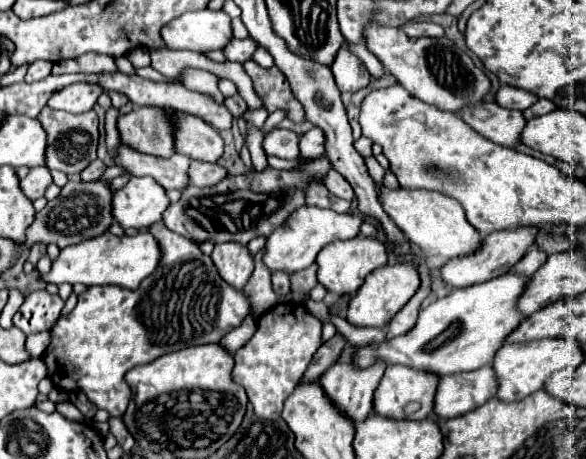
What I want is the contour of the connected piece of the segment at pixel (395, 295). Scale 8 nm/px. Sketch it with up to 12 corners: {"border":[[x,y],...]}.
{"border":[[414,263],[384,265],[348,303],[354,327],[386,327],[418,289]]}

